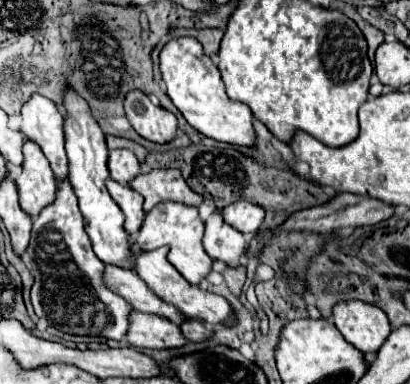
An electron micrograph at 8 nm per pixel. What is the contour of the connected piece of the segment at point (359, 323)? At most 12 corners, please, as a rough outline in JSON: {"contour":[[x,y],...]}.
{"contour":[[363,301],[339,303],[333,321],[363,355],[391,333],[387,315]]}

